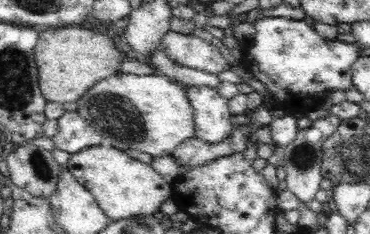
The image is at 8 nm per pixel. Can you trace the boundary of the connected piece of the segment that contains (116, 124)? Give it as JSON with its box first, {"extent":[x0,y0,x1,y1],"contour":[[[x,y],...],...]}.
{"extent":[77,72,195,158],"contour":[[[122,72],[90,87],[77,101],[77,113],[116,148],[135,149],[153,158],[169,155],[183,141],[195,136],[193,106],[186,87],[167,76],[131,75]]]}

